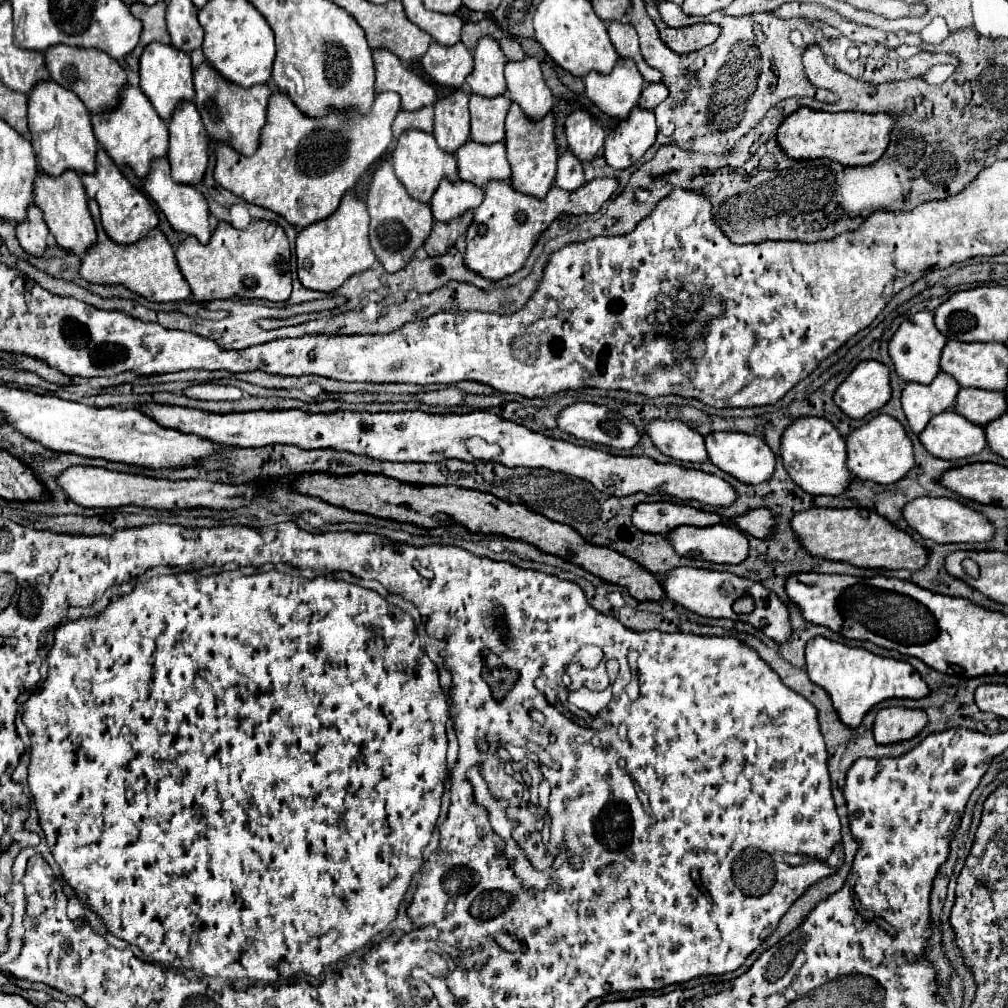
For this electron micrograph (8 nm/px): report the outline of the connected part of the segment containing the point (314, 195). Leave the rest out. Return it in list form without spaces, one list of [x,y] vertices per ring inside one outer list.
[[[276,90],[268,102],[268,120],[262,128],[258,152],[244,156],[220,142],[216,148],[214,178],[246,202],[284,216],[296,228],[306,228],[328,218],[338,208],[344,192],[386,152],[392,142],[390,126],[398,112],[400,96],[384,92],[376,94],[368,116],[330,112],[322,118],[308,118],[286,94]]]

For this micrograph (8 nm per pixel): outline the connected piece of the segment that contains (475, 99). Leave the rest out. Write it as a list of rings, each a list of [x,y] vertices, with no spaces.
[[[470,96],[470,116],[472,116],[472,130],[470,138],[474,142],[494,144],[502,142],[504,132],[504,120],[508,114],[512,100],[508,96],[496,96],[496,98],[484,98],[484,96]]]

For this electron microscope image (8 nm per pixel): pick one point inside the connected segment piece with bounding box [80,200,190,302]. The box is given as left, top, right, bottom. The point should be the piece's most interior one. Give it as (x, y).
(148, 268)

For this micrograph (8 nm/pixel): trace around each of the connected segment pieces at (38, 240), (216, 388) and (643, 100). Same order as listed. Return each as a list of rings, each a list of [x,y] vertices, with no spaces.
[[[32,204],[28,208],[26,220],[16,226],[16,236],[20,240],[20,246],[32,256],[42,256],[44,250],[48,248],[48,244],[46,244],[48,234],[50,234],[50,230],[44,222],[42,210]]]
[[[196,384],[184,390],[188,398],[196,400],[240,400],[242,390],[236,386],[220,386],[220,384]]]
[[[658,82],[658,84],[648,84],[640,96],[640,108],[644,110],[654,110],[660,102],[664,102],[668,98],[668,88]]]

